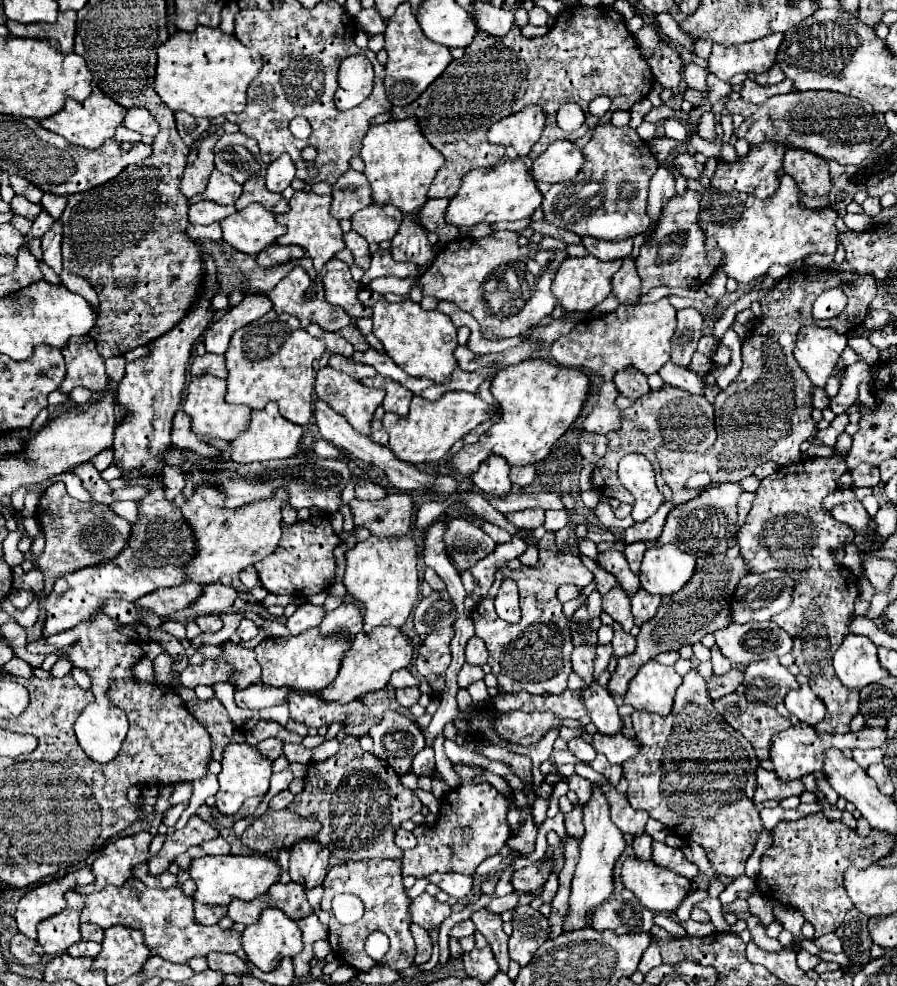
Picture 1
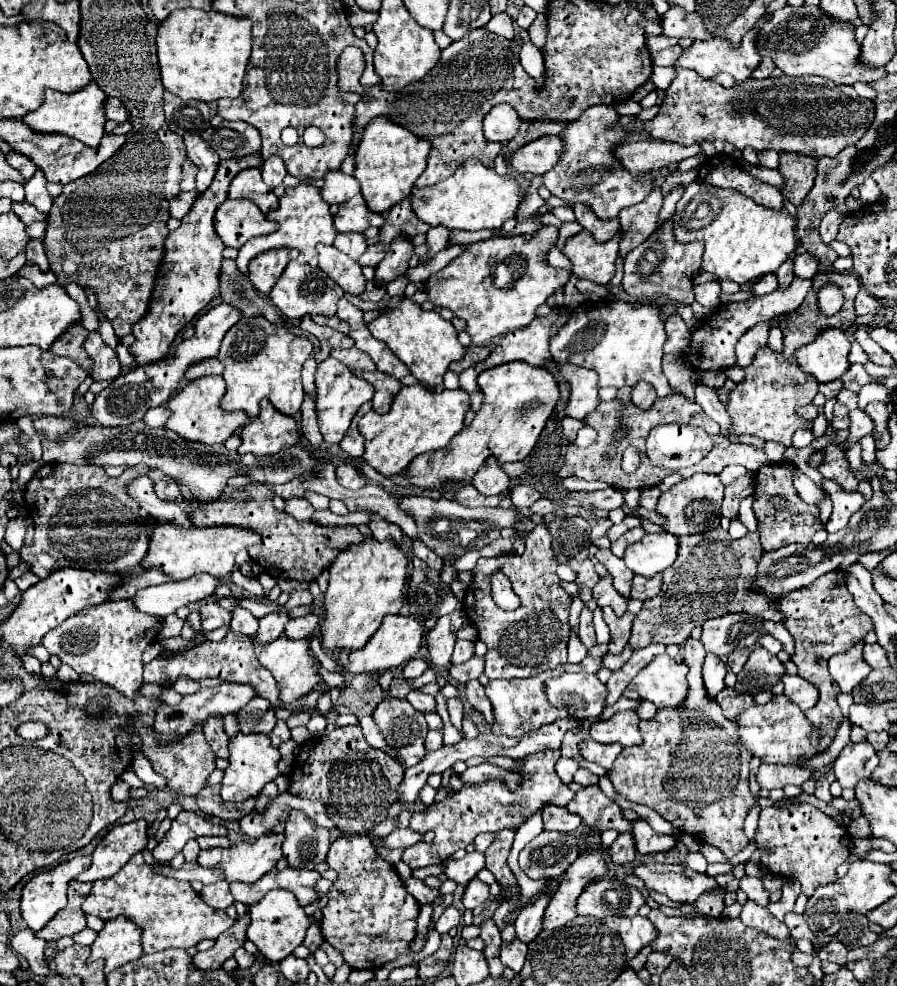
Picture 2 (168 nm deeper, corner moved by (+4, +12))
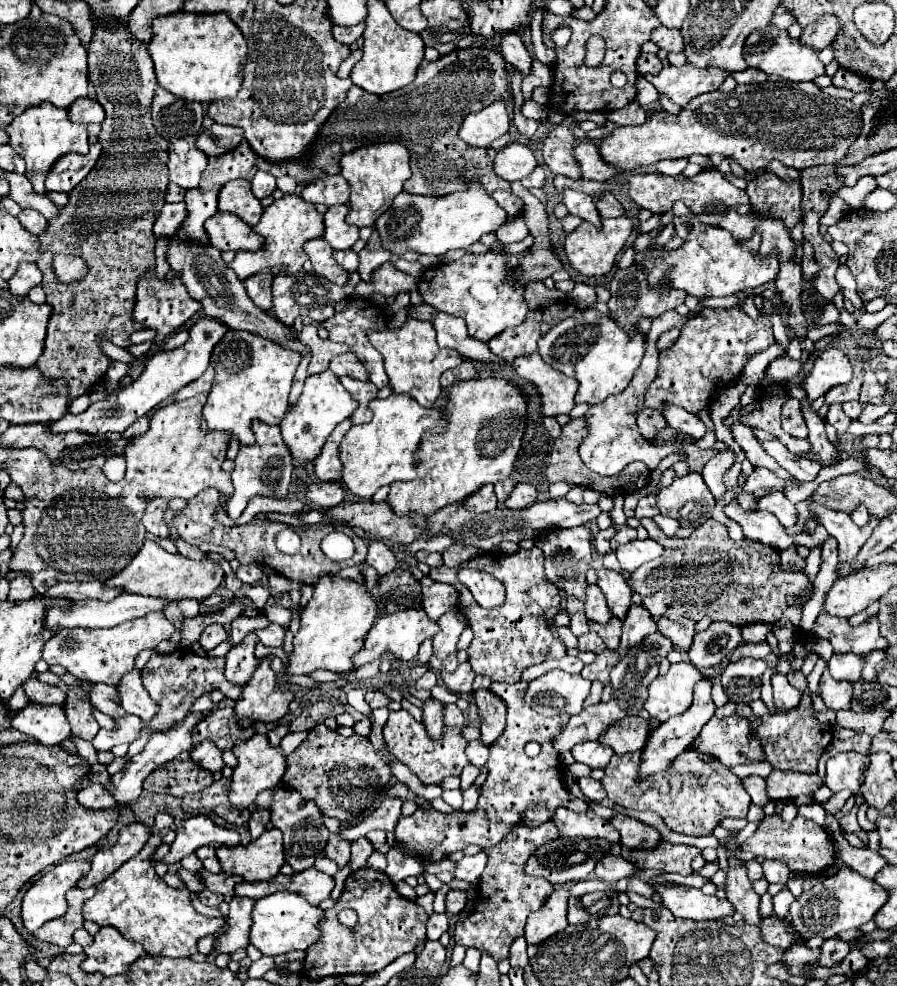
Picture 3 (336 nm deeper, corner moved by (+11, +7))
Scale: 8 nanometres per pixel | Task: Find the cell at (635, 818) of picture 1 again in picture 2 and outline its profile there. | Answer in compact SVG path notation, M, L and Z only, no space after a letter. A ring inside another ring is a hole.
M596 784L580 788L566 808L574 814L580 814L582 824L588 828L598 826L602 832L608 828L616 832L632 830L632 822L624 818L622 808L616 802L612 802Z

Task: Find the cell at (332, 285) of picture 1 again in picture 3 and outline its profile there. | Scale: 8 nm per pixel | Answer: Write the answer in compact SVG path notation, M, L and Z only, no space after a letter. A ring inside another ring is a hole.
M315 237L315 239L307 241L303 245L303 251L307 253L309 261L313 263L313 269L319 275L327 277L329 281L333 281L337 285L345 285L347 283L347 279L349 279L347 271L343 271L337 265L337 261L333 259L333 249L331 249L331 245L327 245L327 241L323 241L323 237Z

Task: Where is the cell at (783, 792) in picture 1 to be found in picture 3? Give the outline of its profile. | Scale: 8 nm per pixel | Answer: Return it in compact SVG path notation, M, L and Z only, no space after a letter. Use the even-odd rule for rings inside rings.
M771 773L767 779L767 797L771 799L787 799L787 797L795 797L795 795L811 795L813 791L817 791L823 781L821 777L809 775L809 773Z

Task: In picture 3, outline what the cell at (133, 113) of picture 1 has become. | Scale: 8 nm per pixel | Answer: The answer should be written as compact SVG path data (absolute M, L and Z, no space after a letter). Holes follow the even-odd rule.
M83 97L79 101L73 101L73 105L69 107L69 115L71 115L71 121L83 123L83 125L103 123L103 119L105 119L103 107L97 101L87 99L87 97Z

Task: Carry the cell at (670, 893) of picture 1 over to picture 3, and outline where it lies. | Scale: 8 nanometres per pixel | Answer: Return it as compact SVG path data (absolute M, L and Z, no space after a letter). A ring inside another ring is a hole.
M655 885L655 891L661 893L663 905L667 905L667 909L681 919L705 921L705 919L723 919L735 913L733 905L727 899L705 895L701 889L683 885Z

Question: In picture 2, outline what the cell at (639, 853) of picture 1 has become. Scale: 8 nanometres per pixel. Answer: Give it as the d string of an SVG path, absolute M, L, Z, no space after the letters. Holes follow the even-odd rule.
M622 832L614 840L614 844L610 846L610 854L612 854L614 866L624 866L624 864L634 862L636 848L634 848L634 836L632 836L632 832Z

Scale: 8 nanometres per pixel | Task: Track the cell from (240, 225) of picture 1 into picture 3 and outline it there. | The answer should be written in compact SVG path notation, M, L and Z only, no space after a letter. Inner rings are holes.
M231 213L213 215L205 223L205 229L209 243L219 251L257 251L263 245L263 237Z

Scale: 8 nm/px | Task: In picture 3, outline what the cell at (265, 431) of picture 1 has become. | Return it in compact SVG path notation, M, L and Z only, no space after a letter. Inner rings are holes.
M253 421L253 433L257 437L255 445L241 447L239 455L235 459L235 471L231 473L233 481L233 495L227 501L227 515L235 521L247 503L253 497L273 497L273 499L287 499L289 495L289 485L291 485L291 475L293 475L293 457L283 443L279 427L265 425L261 421Z

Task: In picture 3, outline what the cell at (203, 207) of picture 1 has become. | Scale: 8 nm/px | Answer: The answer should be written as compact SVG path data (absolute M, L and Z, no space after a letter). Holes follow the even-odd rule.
M165 203L165 207L161 209L161 213L155 221L155 227L153 227L155 239L173 237L173 233L179 229L179 225L185 221L185 217L187 217L187 209L183 203L175 203L175 205Z

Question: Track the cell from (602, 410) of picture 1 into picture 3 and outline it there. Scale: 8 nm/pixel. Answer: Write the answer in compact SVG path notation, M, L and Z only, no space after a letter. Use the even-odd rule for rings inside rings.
M539 353L517 357L511 367L521 379L537 387L543 415L557 417L561 413L569 413L575 407L573 397L577 391L577 381L555 371L541 359Z

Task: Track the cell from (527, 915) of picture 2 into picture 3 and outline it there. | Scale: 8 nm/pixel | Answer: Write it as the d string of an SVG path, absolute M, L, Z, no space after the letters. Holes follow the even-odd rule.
M519 937L519 939L513 941L509 961L511 961L511 967L519 967L519 969L523 969L523 967L529 963L529 957L527 957L527 941L525 941L525 937Z

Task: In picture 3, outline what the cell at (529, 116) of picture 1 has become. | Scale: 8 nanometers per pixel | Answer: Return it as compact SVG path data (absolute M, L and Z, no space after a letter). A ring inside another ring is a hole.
M495 101L495 103L491 103L489 107L485 107L483 111L479 111L479 113L469 113L469 115L465 117L465 121L463 121L461 129L459 129L459 139L465 141L465 143L471 145L471 147L489 147L491 141L497 139L497 137L501 137L505 131L509 131L509 127L511 127L511 117L509 117L509 113L507 113L505 103L503 103L503 101Z

